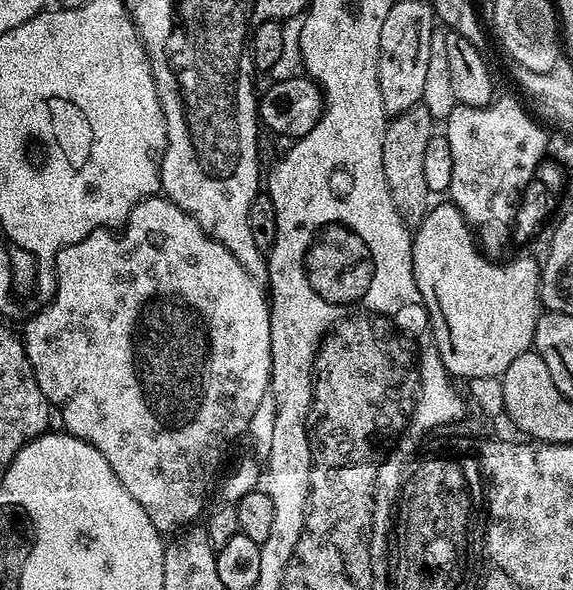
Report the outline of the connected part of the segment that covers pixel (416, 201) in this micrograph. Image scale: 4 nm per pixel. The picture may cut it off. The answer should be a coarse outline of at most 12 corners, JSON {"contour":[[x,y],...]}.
{"contour":[[419,103],[390,117],[384,179],[411,227],[432,201],[424,147],[436,119]]}

